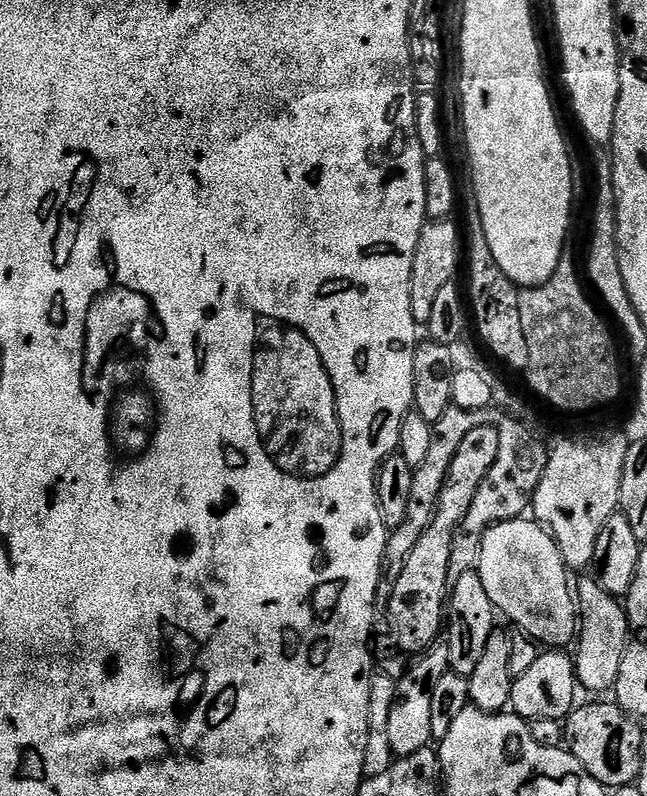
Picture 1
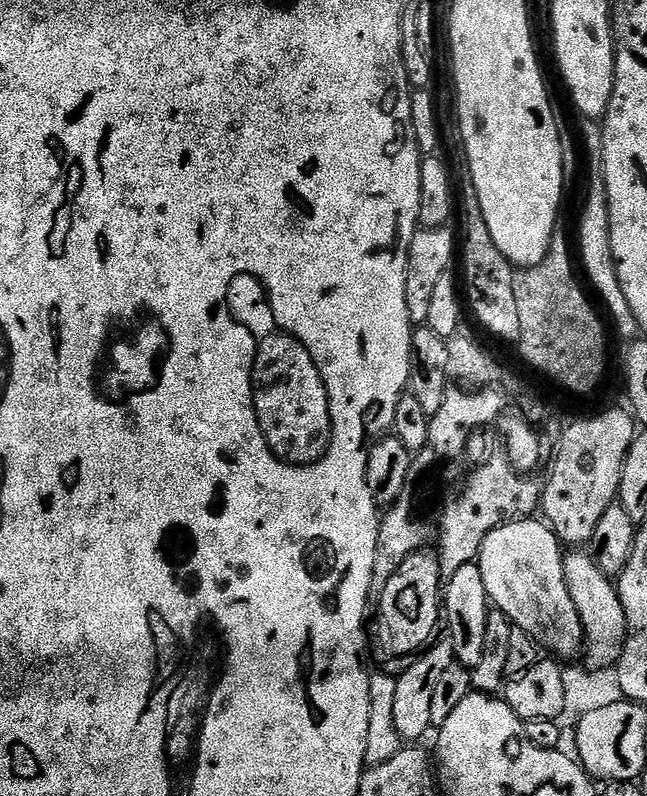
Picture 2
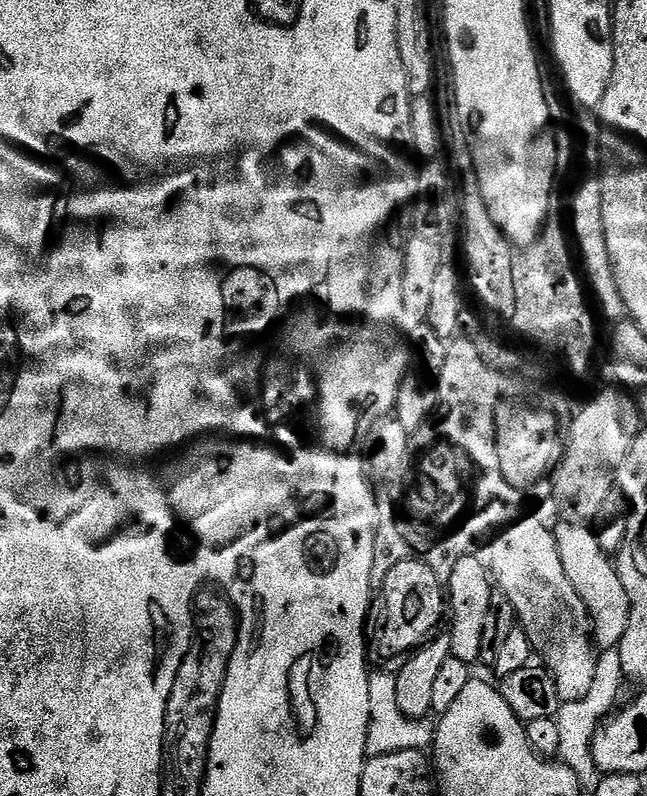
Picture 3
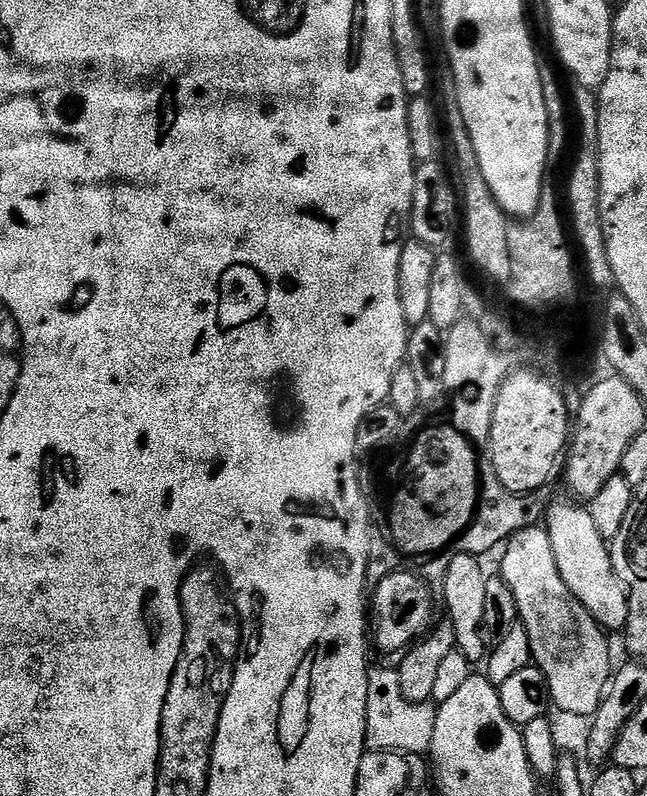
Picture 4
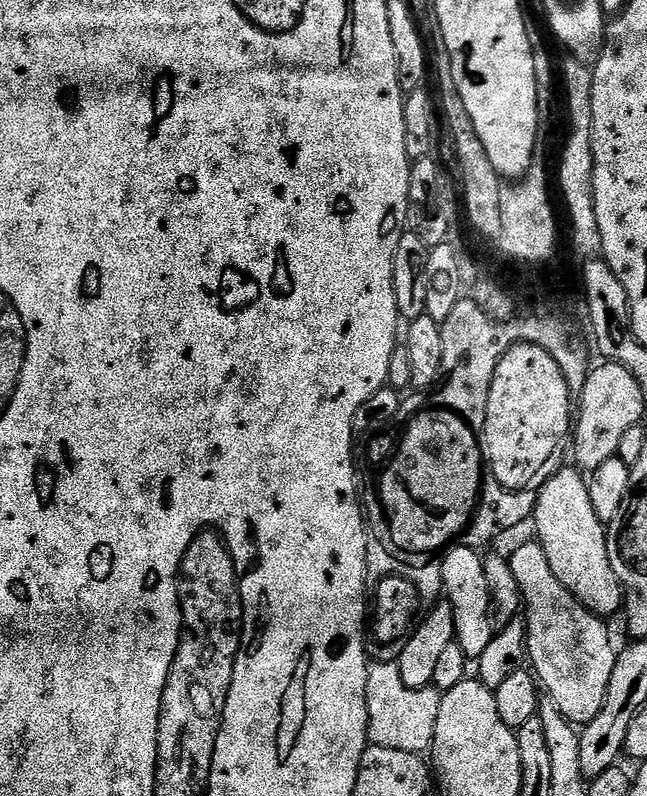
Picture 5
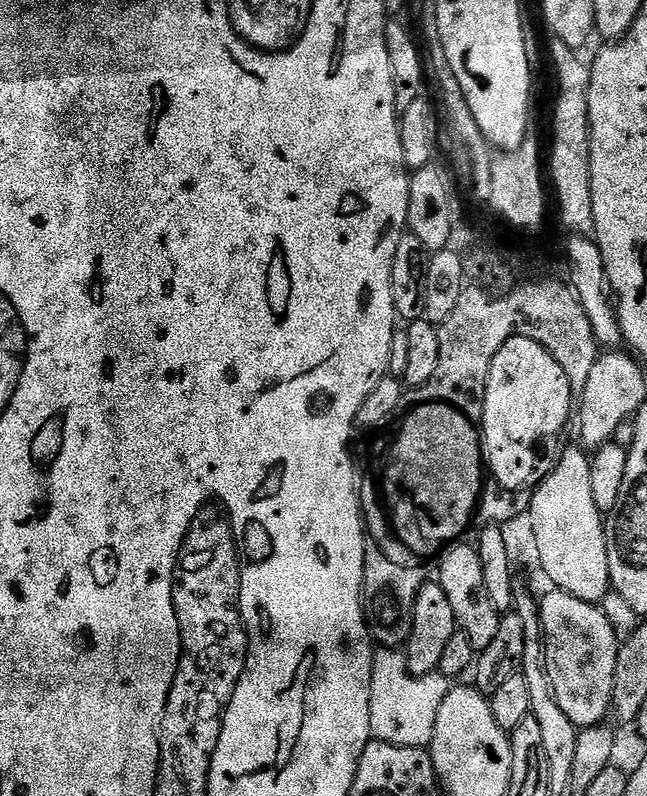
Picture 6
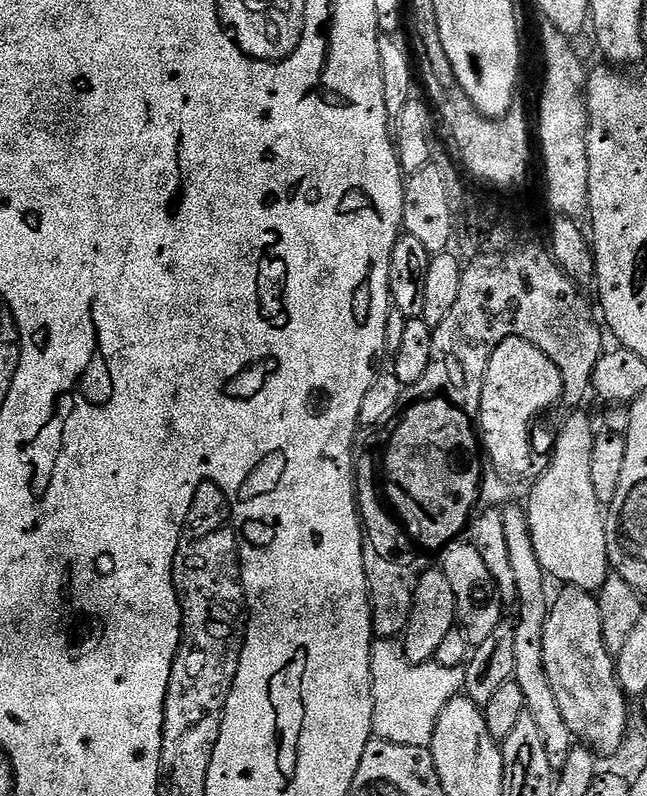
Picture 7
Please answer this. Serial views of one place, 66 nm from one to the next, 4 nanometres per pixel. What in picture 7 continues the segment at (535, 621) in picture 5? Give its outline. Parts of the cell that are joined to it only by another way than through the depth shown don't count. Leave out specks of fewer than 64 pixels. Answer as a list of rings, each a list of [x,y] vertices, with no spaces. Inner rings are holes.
[[[568,588],[557,600],[555,597],[551,601],[546,618],[542,658],[546,662],[546,678],[550,678],[550,686],[554,686],[554,698],[558,698],[558,710],[562,710],[562,718],[566,718],[566,726],[570,726],[573,737],[597,754],[618,751],[628,732],[630,700],[616,681],[616,661],[604,641],[600,602],[593,593],[583,592],[580,588]]]

